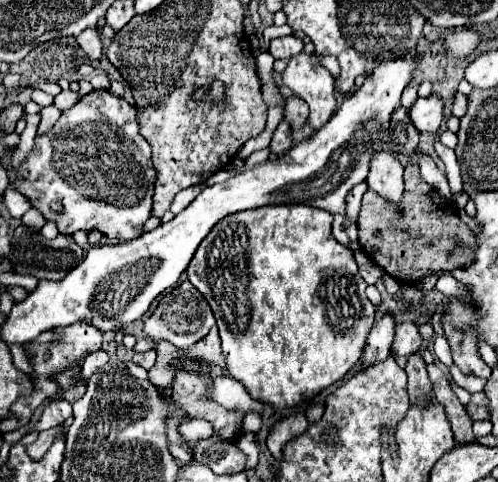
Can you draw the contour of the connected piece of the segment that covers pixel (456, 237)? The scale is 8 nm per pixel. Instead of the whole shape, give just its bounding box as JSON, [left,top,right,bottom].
[358,164,476,286]

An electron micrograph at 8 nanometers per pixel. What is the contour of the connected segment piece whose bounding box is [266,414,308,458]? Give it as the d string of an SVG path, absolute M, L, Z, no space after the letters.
M294 414L294 416L288 416L284 418L282 422L278 422L270 434L268 434L268 450L272 452L274 458L280 458L280 452L282 452L282 446L286 442L290 442L292 438L296 438L298 434L304 434L306 432L306 416L304 414Z

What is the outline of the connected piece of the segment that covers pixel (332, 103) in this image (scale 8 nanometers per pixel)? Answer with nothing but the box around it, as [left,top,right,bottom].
[282,54,338,130]

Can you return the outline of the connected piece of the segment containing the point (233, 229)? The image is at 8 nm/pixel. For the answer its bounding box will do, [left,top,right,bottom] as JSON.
[186,204,376,410]

